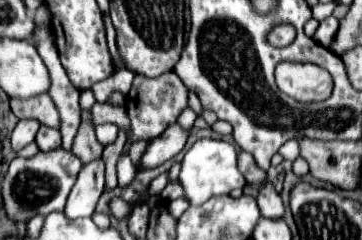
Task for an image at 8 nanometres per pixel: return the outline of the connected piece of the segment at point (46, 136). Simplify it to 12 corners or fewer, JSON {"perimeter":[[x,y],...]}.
{"perimeter":[[41,126],[35,138],[39,150],[49,152],[61,146],[55,128]]}

